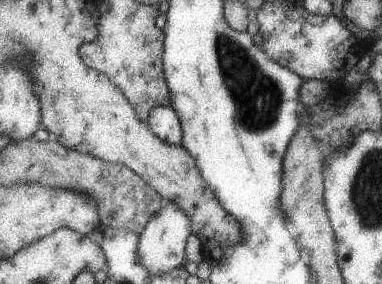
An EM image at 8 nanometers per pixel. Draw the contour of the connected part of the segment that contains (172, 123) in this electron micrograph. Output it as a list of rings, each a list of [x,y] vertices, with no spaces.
[[[170,106],[152,107],[146,117],[146,124],[161,141],[171,145],[181,141],[181,126],[174,109]]]

